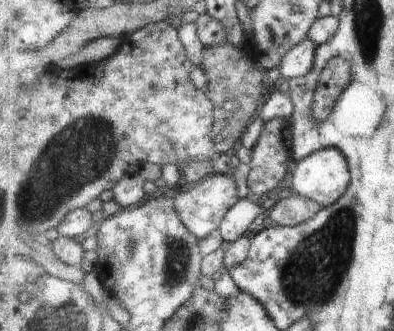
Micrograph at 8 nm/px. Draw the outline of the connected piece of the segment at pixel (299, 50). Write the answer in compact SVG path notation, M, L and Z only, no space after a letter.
M311 38L297 44L282 62L281 75L285 79L296 79L309 74L315 66L318 44Z

